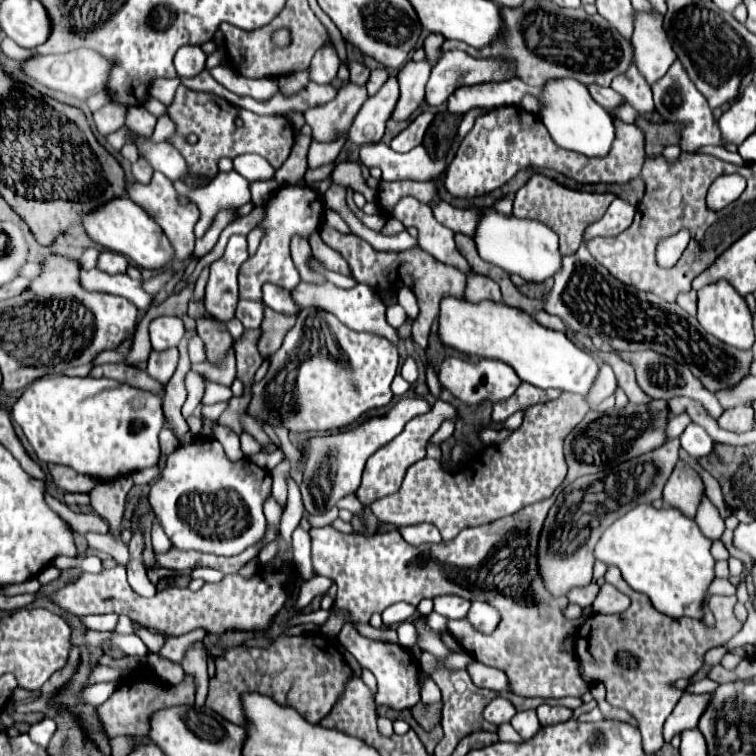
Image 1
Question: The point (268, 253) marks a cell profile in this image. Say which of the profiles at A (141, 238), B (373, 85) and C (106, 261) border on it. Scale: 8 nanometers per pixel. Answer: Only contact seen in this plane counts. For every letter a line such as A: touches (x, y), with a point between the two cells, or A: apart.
A: apart
B: apart
C: apart

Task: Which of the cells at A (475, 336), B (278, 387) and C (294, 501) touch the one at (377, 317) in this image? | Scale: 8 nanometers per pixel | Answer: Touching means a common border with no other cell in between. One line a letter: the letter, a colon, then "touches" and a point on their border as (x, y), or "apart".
A: apart
B: touches (348, 327)
C: apart

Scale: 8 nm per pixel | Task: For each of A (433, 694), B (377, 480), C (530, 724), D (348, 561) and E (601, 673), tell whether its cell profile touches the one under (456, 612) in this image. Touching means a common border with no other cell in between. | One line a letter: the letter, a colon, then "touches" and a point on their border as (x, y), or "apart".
A: apart
B: apart
C: apart
D: touches (453, 594)
E: apart

